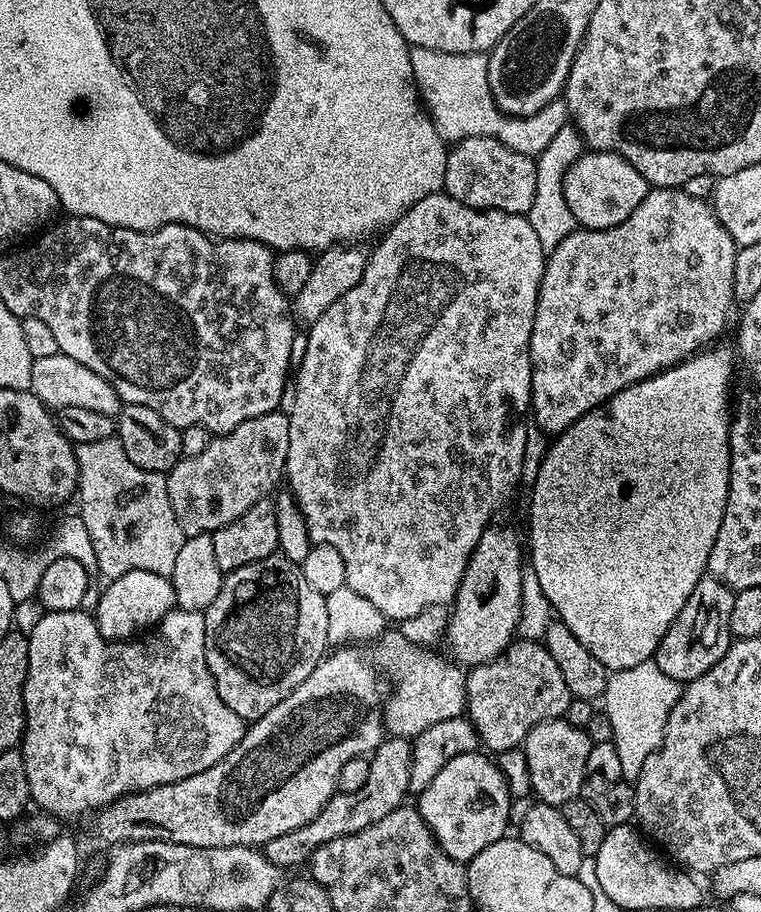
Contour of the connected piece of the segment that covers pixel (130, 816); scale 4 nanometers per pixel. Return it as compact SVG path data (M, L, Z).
M340 646L329 651L324 659L318 662L318 666L310 674L310 678L306 678L306 682L302 682L286 698L282 698L282 702L278 702L278 706L274 706L274 710L270 710L265 716L254 721L251 727L245 731L238 746L234 746L234 750L230 750L230 754L226 754L226 758L214 762L214 766L210 766L198 774L190 774L190 778L182 778L178 782L170 782L157 788L148 788L144 792L131 792L129 796L120 796L113 804L99 809L94 816L97 834L105 840L108 846L161 840L162 842L181 843L184 846L256 848L280 837L281 834L290 834L290 830L298 830L298 826L304 826L310 818L314 818L328 805L332 796L336 795L338 770L342 770L342 766L346 766L346 762L350 762L350 758L368 756L375 752L376 747L386 738L382 696L380 700L380 680L376 677L378 668L369 657L368 661L356 648L359 647Z

